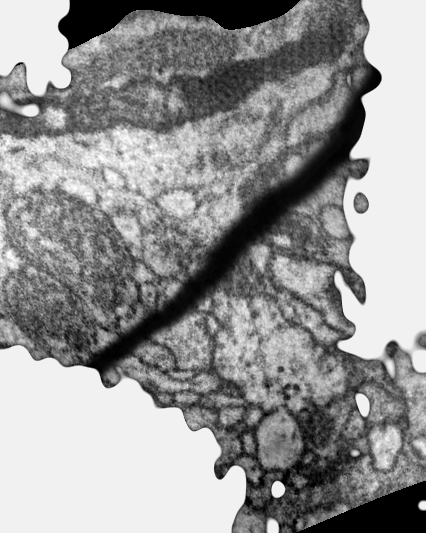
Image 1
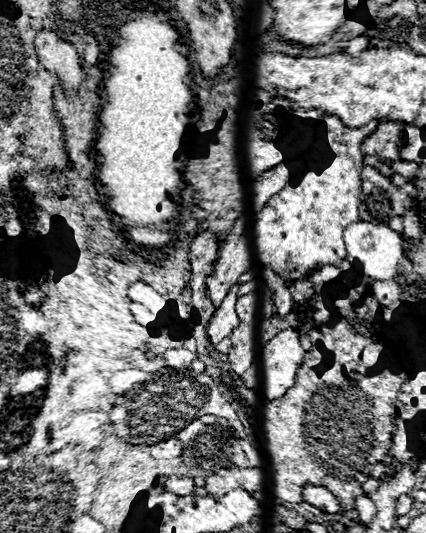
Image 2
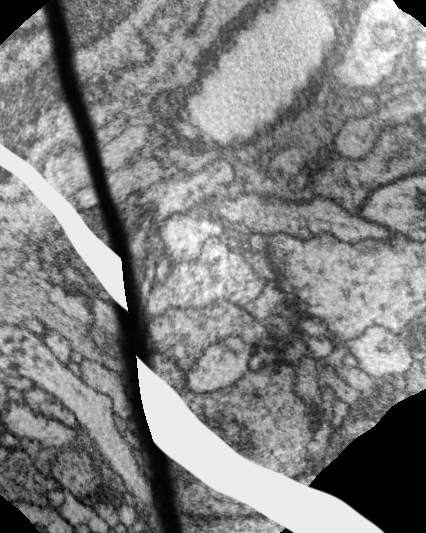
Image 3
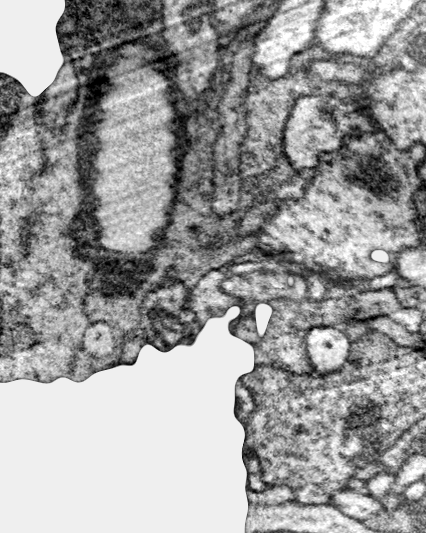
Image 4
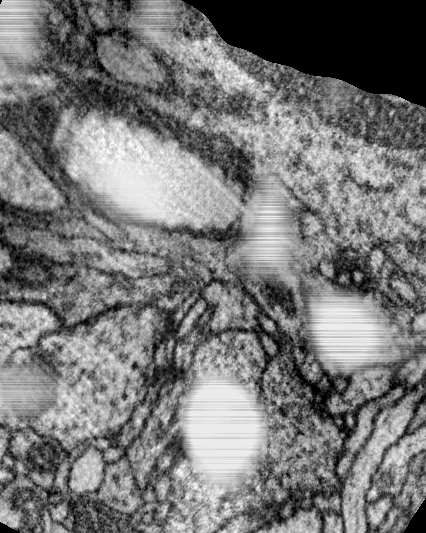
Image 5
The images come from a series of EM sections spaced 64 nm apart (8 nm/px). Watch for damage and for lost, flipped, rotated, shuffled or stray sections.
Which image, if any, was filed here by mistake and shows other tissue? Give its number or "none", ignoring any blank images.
none

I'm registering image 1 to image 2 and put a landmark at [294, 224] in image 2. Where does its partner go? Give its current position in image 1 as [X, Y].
[259, 343]

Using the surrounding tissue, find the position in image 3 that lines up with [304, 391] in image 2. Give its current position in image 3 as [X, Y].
[209, 403]

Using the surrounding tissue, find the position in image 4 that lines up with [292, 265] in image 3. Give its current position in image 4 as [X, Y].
[295, 248]

